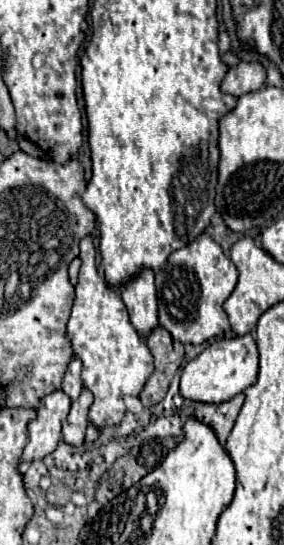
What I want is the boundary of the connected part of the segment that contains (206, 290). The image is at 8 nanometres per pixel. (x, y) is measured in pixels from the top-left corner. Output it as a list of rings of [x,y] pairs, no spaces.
[[[202,233],[192,245],[178,249],[170,255],[168,265],[156,273],[160,325],[180,343],[200,345],[210,339],[222,337],[230,327],[222,309],[224,301],[236,287],[238,271],[222,247]]]

